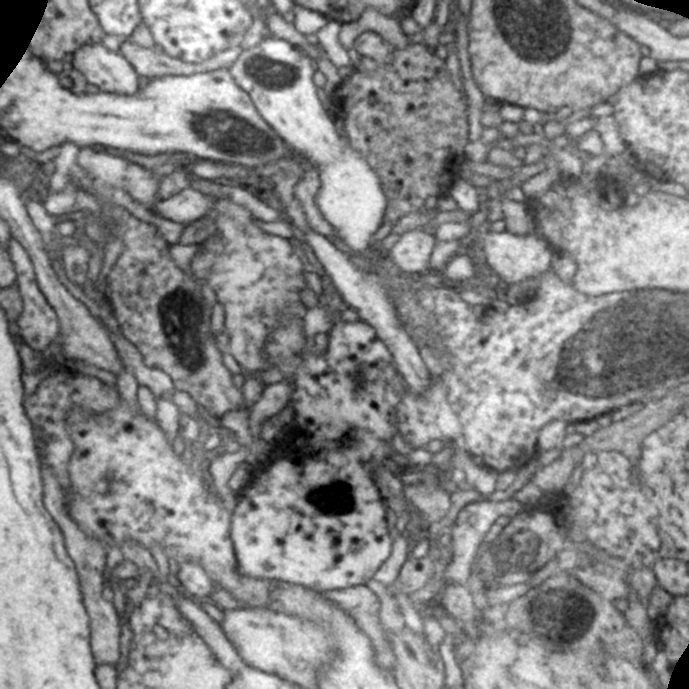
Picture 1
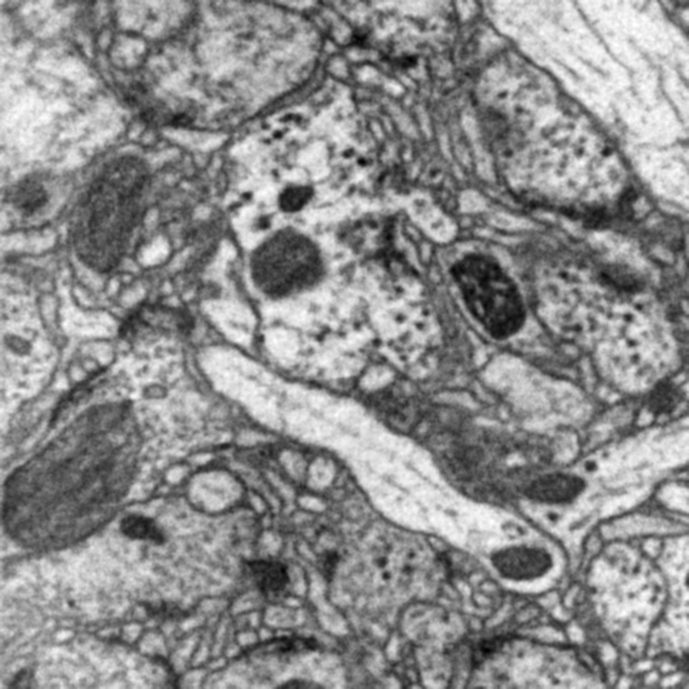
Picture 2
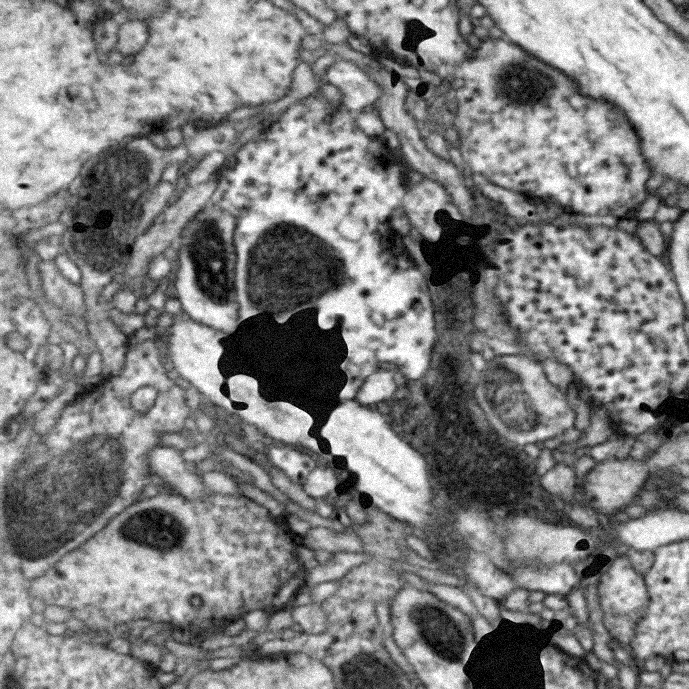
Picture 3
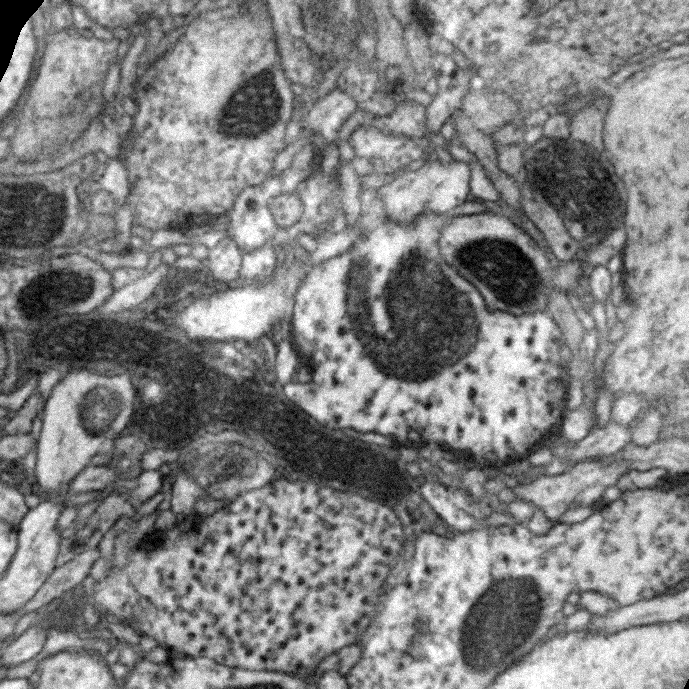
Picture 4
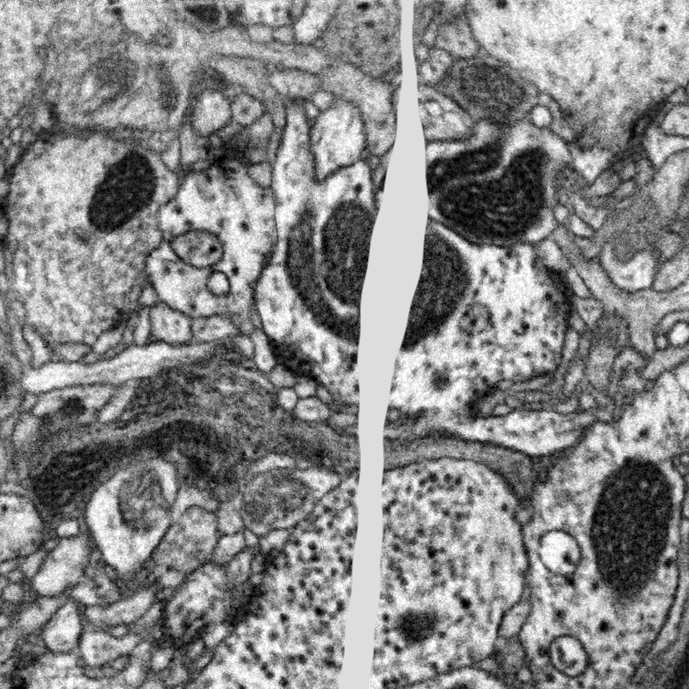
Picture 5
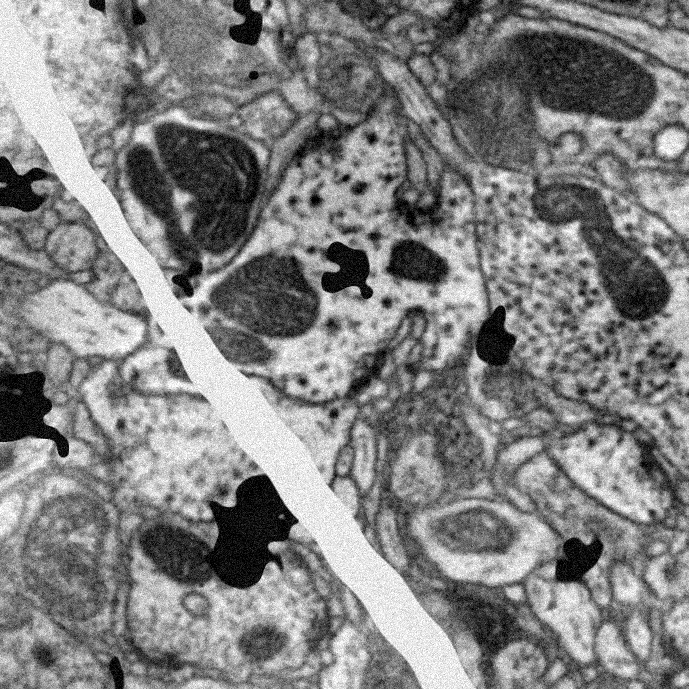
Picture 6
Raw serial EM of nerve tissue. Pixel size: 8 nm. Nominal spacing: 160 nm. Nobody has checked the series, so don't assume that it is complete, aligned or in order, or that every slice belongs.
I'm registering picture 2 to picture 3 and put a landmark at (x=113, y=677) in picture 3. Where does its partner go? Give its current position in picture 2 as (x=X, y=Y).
(x=113, y=677)

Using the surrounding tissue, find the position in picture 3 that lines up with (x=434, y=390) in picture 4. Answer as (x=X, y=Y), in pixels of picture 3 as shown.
(x=346, y=244)

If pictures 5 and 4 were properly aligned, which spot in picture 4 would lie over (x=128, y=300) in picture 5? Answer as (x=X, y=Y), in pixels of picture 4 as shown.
(x=194, y=216)

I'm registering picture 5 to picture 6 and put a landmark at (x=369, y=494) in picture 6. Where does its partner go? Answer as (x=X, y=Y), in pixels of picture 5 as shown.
(x=168, y=358)

